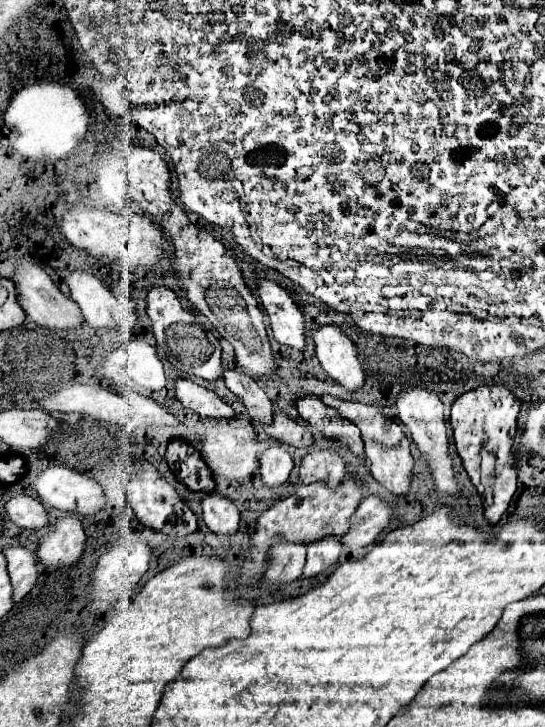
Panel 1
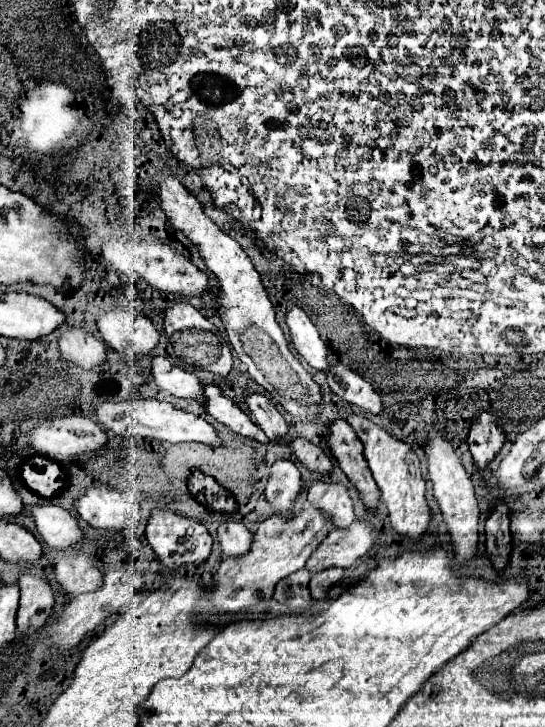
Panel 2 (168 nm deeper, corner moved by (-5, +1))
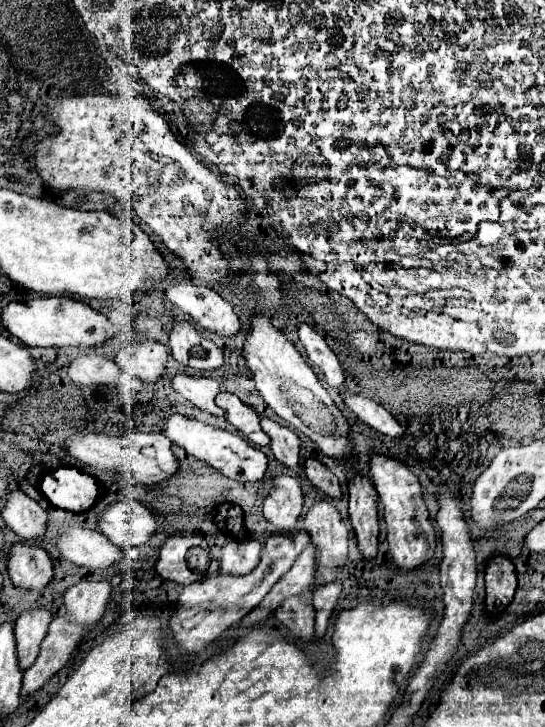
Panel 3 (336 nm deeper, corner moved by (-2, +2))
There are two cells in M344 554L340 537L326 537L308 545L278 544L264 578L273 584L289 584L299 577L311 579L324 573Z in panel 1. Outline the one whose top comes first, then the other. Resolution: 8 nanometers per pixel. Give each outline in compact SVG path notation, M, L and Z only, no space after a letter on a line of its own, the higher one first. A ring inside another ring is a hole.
M326 537L306 545L306 562L302 577L311 579L324 573L344 554L340 537Z
M278 544L272 549L272 561L264 578L273 584L289 584L302 577L306 545Z

